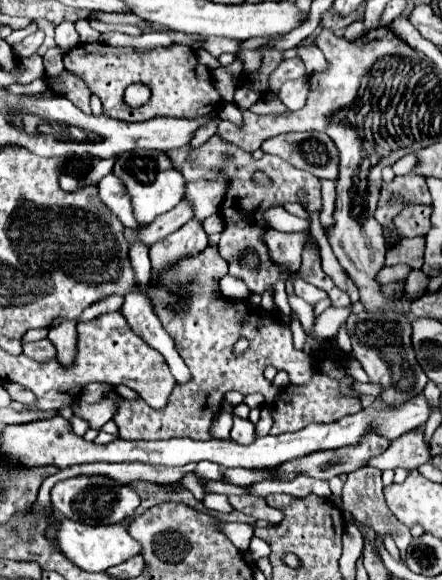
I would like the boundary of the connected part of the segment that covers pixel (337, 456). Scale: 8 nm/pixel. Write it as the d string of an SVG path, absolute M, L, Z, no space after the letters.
M369 433L361 445L347 445L345 449L331 449L325 453L311 453L309 457L301 457L301 461L285 461L285 465L273 467L273 473L277 477L271 477L273 481L293 481L299 475L315 477L329 481L331 477L339 477L343 473L351 473L353 469L363 467L371 457L381 455L391 441L385 441L385 437L377 437L375 433Z

